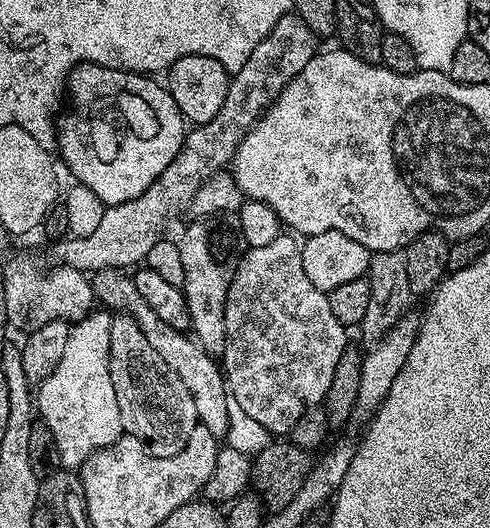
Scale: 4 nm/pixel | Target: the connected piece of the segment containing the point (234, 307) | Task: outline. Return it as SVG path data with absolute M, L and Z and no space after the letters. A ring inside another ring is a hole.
M280 234L273 238L273 242L256 248L248 247L246 251L235 265L225 298L225 350L221 367L234 407L245 410L245 414L261 422L265 430L287 434L305 410L322 405L329 382L333 382L333 370L337 370L341 354L349 347L348 329L337 322L327 293L309 282L309 274L305 274L301 262L303 250L294 235Z

